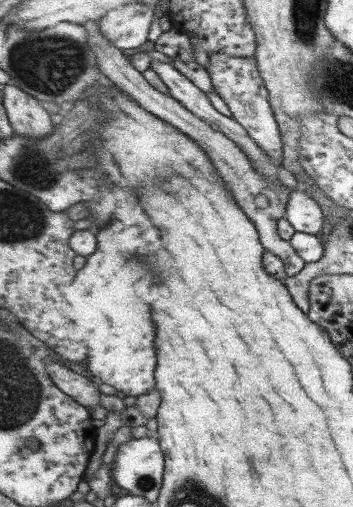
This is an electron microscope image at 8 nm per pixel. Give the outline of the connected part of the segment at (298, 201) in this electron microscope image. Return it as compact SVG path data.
M292 190L287 202L285 219L295 228L295 232L318 234L322 232L325 216L310 195L299 190Z

